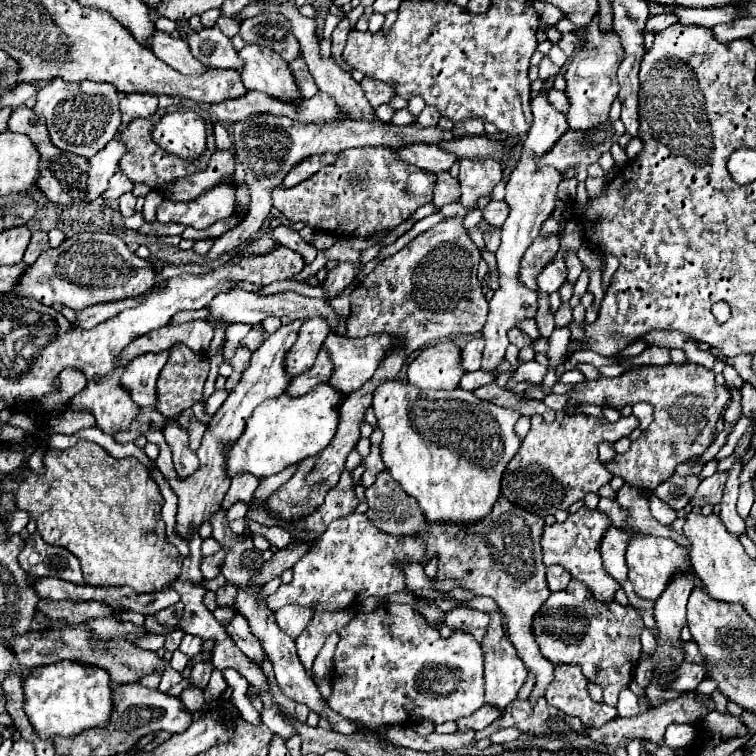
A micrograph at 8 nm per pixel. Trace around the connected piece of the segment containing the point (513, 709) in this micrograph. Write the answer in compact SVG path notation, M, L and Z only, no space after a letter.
M514 700L506 708L502 718L496 720L496 724L490 724L484 730L476 732L476 740L490 738L500 728L510 728L510 726L516 726L522 734L532 734L544 740L556 738L556 740L574 742L576 738L588 738L586 726L580 720L560 712L558 708L552 708L544 700L538 700L536 704L530 704L528 700L524 702Z

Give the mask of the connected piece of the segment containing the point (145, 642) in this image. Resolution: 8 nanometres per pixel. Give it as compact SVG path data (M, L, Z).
M154 634L154 636L146 636L140 642L134 642L136 646L144 648L144 650L160 650L164 648L164 636L162 634Z

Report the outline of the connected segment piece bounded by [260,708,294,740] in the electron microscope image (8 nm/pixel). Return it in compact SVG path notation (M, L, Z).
M264 708L260 714L262 714L262 722L264 722L274 734L280 734L284 740L294 734L294 728L292 728L274 708Z

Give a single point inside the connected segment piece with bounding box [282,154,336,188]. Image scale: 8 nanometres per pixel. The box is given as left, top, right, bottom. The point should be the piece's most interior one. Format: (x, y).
(303, 171)

